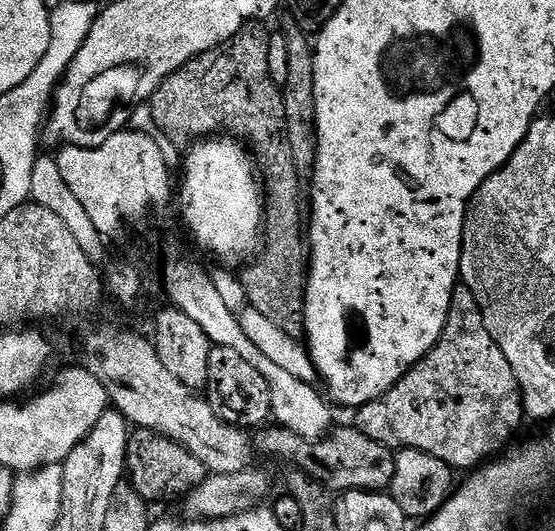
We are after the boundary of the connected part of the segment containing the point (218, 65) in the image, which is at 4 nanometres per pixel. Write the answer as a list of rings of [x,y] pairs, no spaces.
[[[244,26],[223,44],[211,52],[200,54],[182,68],[177,68],[150,97],[148,105],[155,118],[159,133],[166,135],[174,144],[193,145],[207,138],[225,134],[245,142],[252,149],[261,171],[264,173],[266,215],[264,217],[264,247],[253,262],[241,269],[242,288],[246,291],[249,307],[260,310],[276,327],[284,330],[288,338],[302,340],[306,335],[306,278],[308,275],[308,240],[304,235],[304,208],[298,203],[304,200],[304,182],[298,177],[292,162],[292,150],[286,141],[286,115],[282,90],[272,82],[268,74],[268,42],[271,33],[262,26]]]

